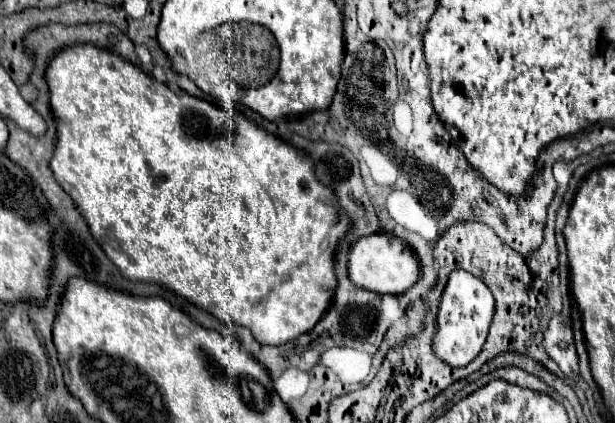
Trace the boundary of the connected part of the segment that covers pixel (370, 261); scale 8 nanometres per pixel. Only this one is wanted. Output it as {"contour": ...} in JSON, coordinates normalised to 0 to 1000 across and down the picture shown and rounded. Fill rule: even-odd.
{"contour":[[[607,551],[600,560],[580,565],[571,579],[564,612],[564,650],[587,683],[600,683],[620,697],[655,697],[665,678],[678,669],[681,622],[672,593],[655,570],[642,565],[633,551]]]}

